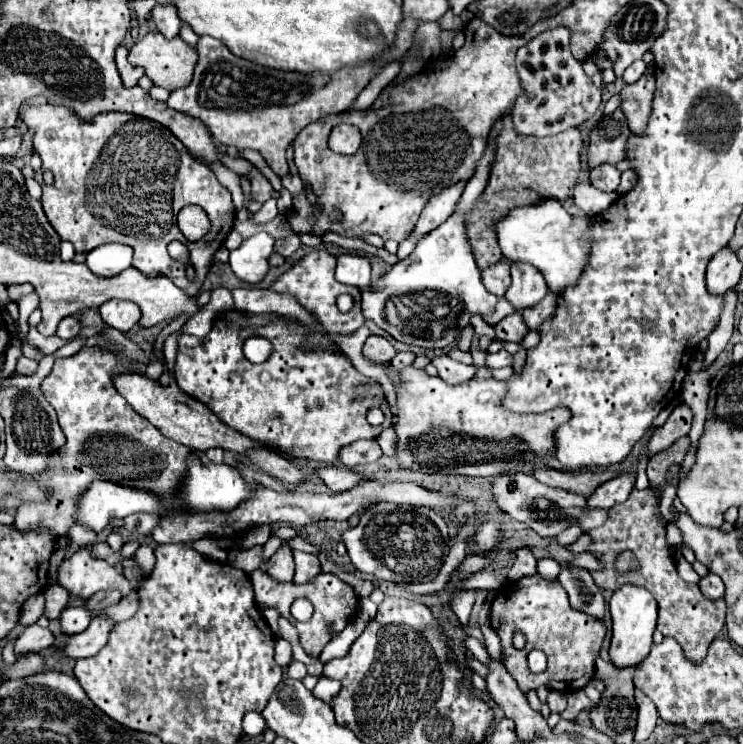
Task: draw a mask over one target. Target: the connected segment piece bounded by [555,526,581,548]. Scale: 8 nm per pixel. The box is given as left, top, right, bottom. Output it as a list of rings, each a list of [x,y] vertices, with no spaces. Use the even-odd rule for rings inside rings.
[[[571,526],[571,530],[563,530],[555,540],[561,548],[567,548],[567,544],[573,544],[581,536],[581,530],[577,526]]]

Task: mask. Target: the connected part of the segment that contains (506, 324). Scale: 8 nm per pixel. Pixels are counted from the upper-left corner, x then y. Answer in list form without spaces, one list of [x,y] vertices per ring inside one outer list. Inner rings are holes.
[[[513,312],[513,314],[505,316],[495,326],[495,330],[497,330],[497,336],[501,340],[505,340],[505,342],[521,342],[525,338],[525,334],[529,332],[529,328],[527,328],[521,312]]]

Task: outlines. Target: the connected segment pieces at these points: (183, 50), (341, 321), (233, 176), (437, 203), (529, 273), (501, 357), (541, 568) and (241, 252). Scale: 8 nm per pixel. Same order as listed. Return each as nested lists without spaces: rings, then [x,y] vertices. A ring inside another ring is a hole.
[[[149,32],[131,46],[129,62],[133,66],[145,68],[145,74],[151,78],[155,86],[167,88],[171,92],[181,86],[187,86],[189,78],[193,76],[193,66],[197,62],[197,50],[193,46],[187,46],[179,36],[173,40],[165,40],[159,32]]]
[[[311,250],[307,256],[303,256],[291,270],[283,272],[273,284],[269,290],[273,292],[279,292],[279,294],[289,294],[293,296],[307,312],[311,312],[317,320],[319,326],[323,326],[329,334],[353,334],[357,328],[361,328],[365,324],[365,318],[361,314],[361,292],[353,286],[345,286],[345,284],[339,284],[335,282],[331,276],[333,276],[333,270],[335,270],[335,256],[331,256],[329,252],[325,250]],[[339,294],[351,294],[355,298],[355,306],[351,308],[351,312],[347,314],[341,314],[335,306],[335,298]]]
[[[209,164],[209,168],[215,172],[219,182],[231,192],[235,208],[241,210],[245,206],[245,202],[243,202],[243,192],[241,192],[240,176],[225,166],[219,166],[219,164],[217,164],[217,168],[213,164]]]
[[[453,186],[453,188],[443,190],[441,194],[437,194],[437,196],[433,196],[429,200],[429,206],[425,206],[425,210],[421,212],[421,218],[419,218],[415,230],[411,232],[409,240],[405,240],[405,242],[399,244],[399,250],[397,250],[397,258],[399,260],[407,258],[415,250],[417,242],[425,234],[429,234],[431,230],[435,230],[437,226],[441,226],[453,214],[453,210],[455,210],[455,206],[457,206],[457,202],[461,198],[463,188],[465,186]]]
[[[523,262],[511,264],[511,278],[513,282],[505,292],[505,298],[515,310],[525,310],[539,304],[549,292],[541,272],[533,266],[525,266]]]
[[[501,350],[501,352],[497,352],[497,354],[489,354],[489,358],[487,358],[487,366],[489,366],[489,368],[513,366],[513,354],[509,354],[507,350]]]
[[[541,558],[539,562],[537,562],[537,572],[545,578],[545,580],[555,580],[557,578],[557,574],[559,574],[559,564],[555,562],[555,560],[551,560],[551,558]]]
[[[255,234],[241,242],[239,248],[231,250],[229,264],[231,270],[245,282],[259,282],[269,270],[269,254],[273,252],[273,242],[269,234]]]

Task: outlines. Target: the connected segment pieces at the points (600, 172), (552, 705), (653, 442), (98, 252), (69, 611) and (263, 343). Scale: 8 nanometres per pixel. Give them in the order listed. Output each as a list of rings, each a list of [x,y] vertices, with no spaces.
[[[601,164],[591,170],[591,186],[603,192],[615,192],[621,180],[621,172],[613,164]]]
[[[551,690],[549,696],[547,696],[547,706],[551,712],[561,712],[565,710],[567,706],[567,696],[563,692],[557,692],[557,690]]]
[[[677,404],[671,412],[671,416],[667,418],[667,422],[659,428],[653,430],[651,438],[647,440],[647,458],[655,456],[657,452],[669,448],[671,444],[675,444],[681,436],[687,436],[689,428],[691,428],[691,408],[687,404]]]
[[[103,244],[87,254],[87,266],[97,276],[117,276],[131,266],[133,248],[125,244]]]
[[[83,606],[65,608],[65,610],[61,612],[61,630],[63,630],[65,634],[83,632],[83,630],[89,626],[89,620],[91,620],[93,616],[95,616],[95,614],[89,614]]]
[[[251,335],[245,340],[243,352],[245,352],[247,360],[261,364],[271,354],[271,343],[262,336]]]

